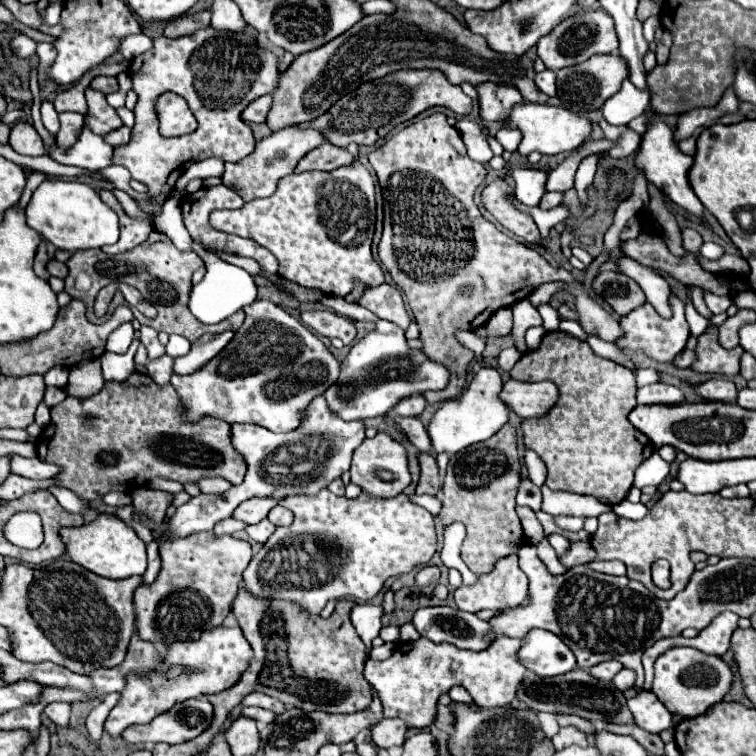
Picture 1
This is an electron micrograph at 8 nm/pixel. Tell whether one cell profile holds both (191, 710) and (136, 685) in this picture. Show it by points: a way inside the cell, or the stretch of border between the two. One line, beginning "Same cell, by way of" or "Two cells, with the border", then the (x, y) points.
Two cells, with the border (129, 726), (148, 724), (155, 716), (162, 715), (163, 712), (170, 711), (172, 707), (179, 706), (180, 703), (184, 703), (185, 700), (189, 699)

